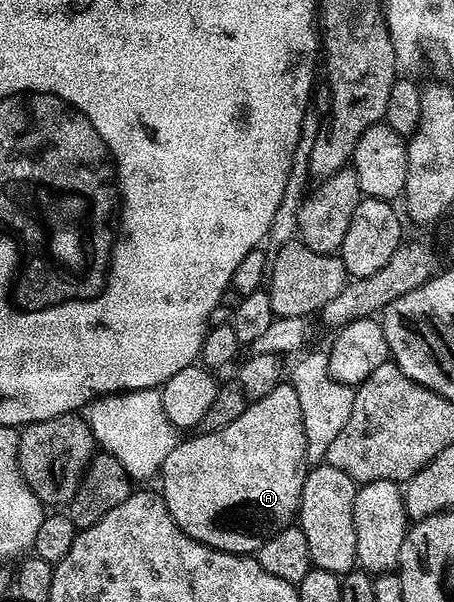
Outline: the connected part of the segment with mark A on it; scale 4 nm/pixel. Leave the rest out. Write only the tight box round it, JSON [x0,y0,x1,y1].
[160,381,308,555]

